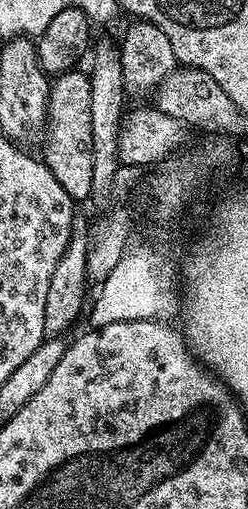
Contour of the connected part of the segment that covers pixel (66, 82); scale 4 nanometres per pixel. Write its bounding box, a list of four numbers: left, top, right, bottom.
[44,69,95,201]

